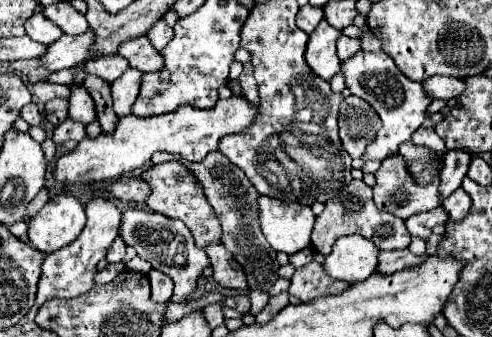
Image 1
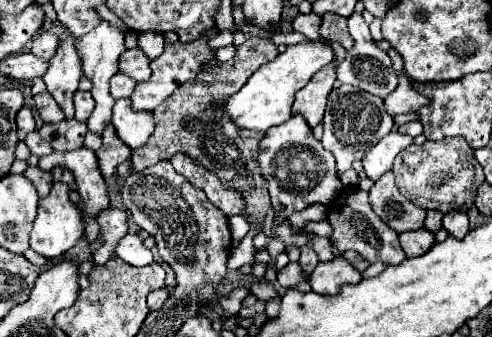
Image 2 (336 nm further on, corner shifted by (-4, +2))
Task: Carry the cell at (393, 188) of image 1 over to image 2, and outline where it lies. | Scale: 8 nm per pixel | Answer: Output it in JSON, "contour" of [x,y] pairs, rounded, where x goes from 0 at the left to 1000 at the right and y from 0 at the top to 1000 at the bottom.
{"contour":[[[785,510],[752,558],[752,605],[756,605],[756,623],[768,635],[768,647],[809,694],[862,677],[866,623],[850,617],[805,564],[797,510]]]}

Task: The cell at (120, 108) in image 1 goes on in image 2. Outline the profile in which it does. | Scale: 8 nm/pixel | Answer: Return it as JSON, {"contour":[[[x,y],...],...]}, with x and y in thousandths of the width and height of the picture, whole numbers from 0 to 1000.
{"contour":[[[236,297],[228,374],[236,380],[240,409],[268,445],[293,433],[313,392],[313,350],[305,332],[276,332],[264,315],[264,297]]]}

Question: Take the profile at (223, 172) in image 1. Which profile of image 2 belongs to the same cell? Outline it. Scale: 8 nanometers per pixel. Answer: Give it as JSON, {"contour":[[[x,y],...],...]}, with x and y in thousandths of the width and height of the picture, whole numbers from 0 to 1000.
{"contour":[[[512,107],[492,136],[480,142],[480,166],[472,178],[447,184],[439,196],[423,196],[423,208],[398,220],[394,237],[374,243],[374,255],[366,255],[346,291],[337,291],[333,309],[325,309],[313,326],[317,386],[293,433],[268,451],[272,504],[276,510],[297,504],[309,487],[346,475],[358,451],[378,451],[415,499],[431,499],[431,510],[439,510],[443,528],[459,540],[467,558],[488,564],[504,599],[496,635],[500,653],[508,665],[533,671],[533,653],[541,647],[541,629],[549,617],[545,540],[533,522],[520,475],[524,427],[528,409],[537,409],[537,392],[480,386],[480,374],[472,374],[472,356],[455,350],[455,320],[439,315],[439,303],[455,309],[455,291],[480,279],[480,267],[488,267],[533,190],[557,178],[561,166],[565,148],[549,119]]]}

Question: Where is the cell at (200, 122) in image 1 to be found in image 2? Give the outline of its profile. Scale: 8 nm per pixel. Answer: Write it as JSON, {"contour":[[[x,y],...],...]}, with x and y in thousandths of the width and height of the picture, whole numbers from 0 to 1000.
{"contour":[[[663,113],[618,119],[610,131],[585,136],[577,160],[565,160],[553,184],[528,196],[492,255],[492,267],[467,285],[455,320],[463,326],[472,362],[480,362],[488,380],[541,392],[545,380],[565,374],[593,344],[593,303],[598,303],[602,273],[630,243],[634,220],[667,196],[675,178],[679,178],[679,154],[675,154],[671,119]]]}

